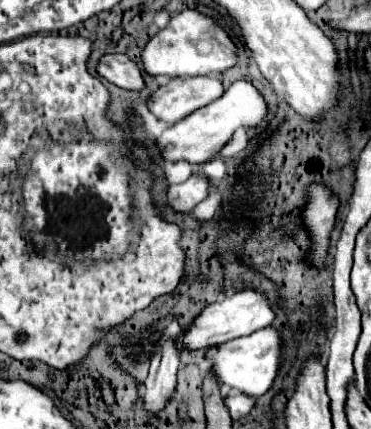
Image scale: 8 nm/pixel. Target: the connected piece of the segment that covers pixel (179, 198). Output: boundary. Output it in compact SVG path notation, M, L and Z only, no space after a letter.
M191 175L185 183L169 187L169 203L177 211L191 211L209 193L209 179L205 175Z

